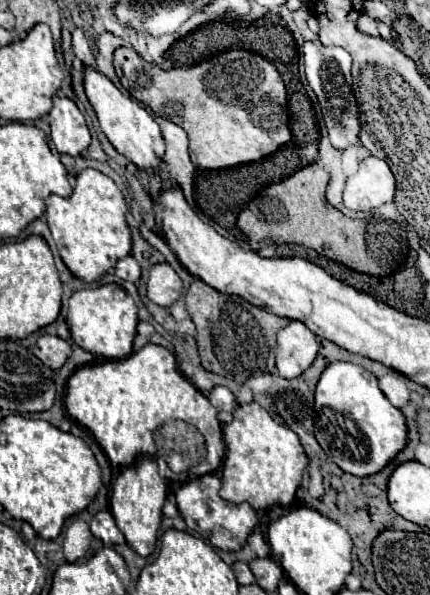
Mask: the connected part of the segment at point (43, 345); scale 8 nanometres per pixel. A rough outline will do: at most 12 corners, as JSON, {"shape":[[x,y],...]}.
{"shape":[[41,335],[31,351],[49,369],[61,369],[71,345]]}

